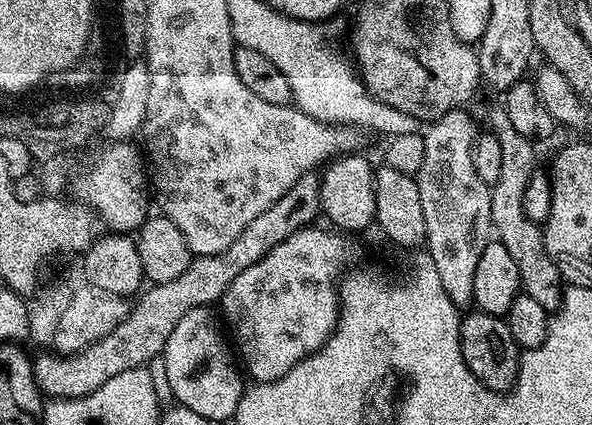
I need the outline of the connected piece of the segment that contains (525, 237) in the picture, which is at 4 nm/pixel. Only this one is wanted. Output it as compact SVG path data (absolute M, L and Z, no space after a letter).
M498 109L490 115L489 130L500 141L500 177L490 187L490 222L497 242L512 253L512 261L516 261L516 269L520 269L522 278L521 290L532 297L539 305L544 305L548 312L555 312L562 304L564 280L560 269L548 257L548 249L544 245L542 227L533 223L526 216L524 209L524 189L526 182L534 176L538 155L534 152L535 144L529 139L520 137L516 129L512 129L512 121L508 121L505 110Z

